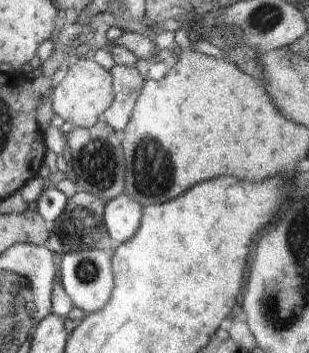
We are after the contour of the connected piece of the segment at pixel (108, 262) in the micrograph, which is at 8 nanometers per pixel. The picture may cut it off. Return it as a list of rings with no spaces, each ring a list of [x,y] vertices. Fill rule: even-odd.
[[[84,249],[75,253],[64,253],[61,264],[60,282],[76,307],[84,313],[101,309],[110,298],[114,288],[112,259],[107,250]]]

